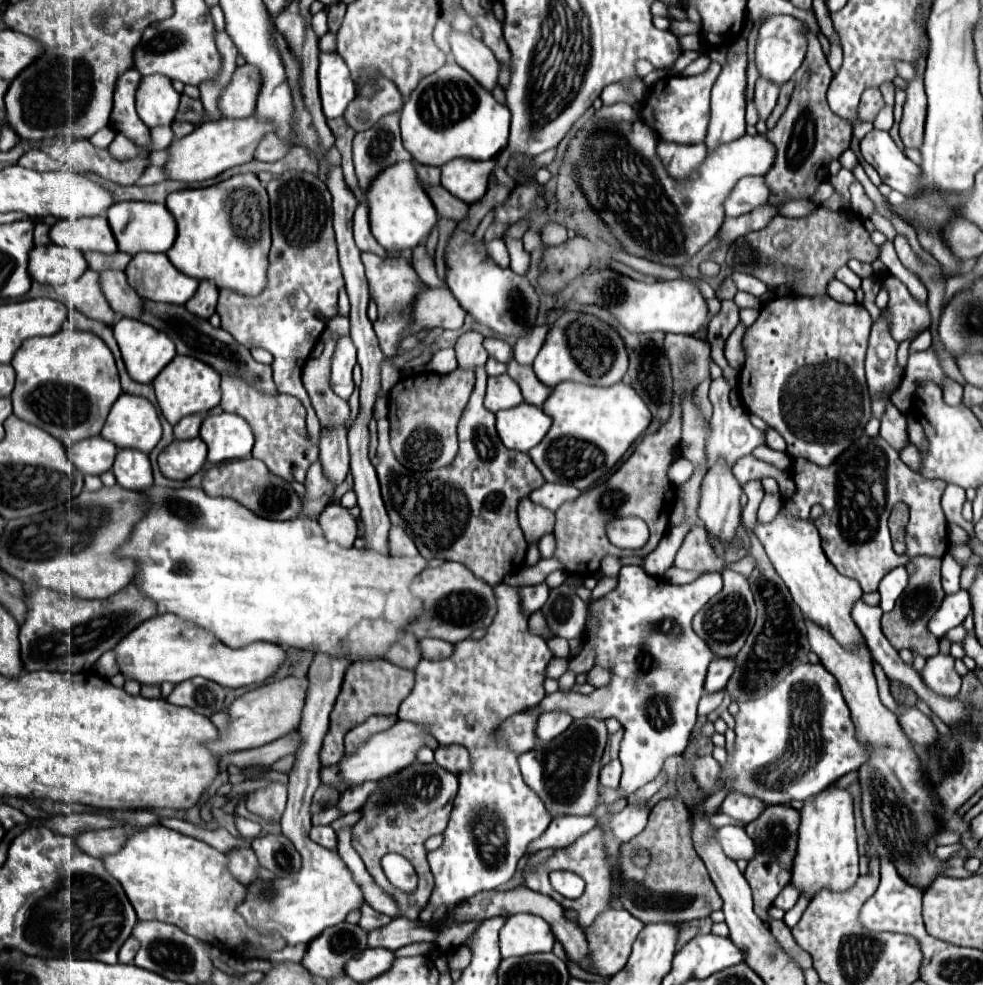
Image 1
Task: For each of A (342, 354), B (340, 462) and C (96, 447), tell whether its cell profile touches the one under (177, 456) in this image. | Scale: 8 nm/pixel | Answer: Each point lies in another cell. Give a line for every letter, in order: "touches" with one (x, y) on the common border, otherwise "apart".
A: apart
B: apart
C: apart

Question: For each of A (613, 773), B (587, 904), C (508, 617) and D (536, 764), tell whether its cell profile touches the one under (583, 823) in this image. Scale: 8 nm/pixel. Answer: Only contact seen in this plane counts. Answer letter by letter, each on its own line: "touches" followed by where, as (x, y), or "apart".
A: apart
B: touches (576, 839)
C: touches (539, 836)
D: touches (571, 814)

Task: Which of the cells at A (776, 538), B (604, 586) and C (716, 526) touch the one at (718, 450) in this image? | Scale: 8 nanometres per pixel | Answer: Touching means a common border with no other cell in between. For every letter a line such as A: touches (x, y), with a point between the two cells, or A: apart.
A: apart
B: apart
C: touches (719, 458)

